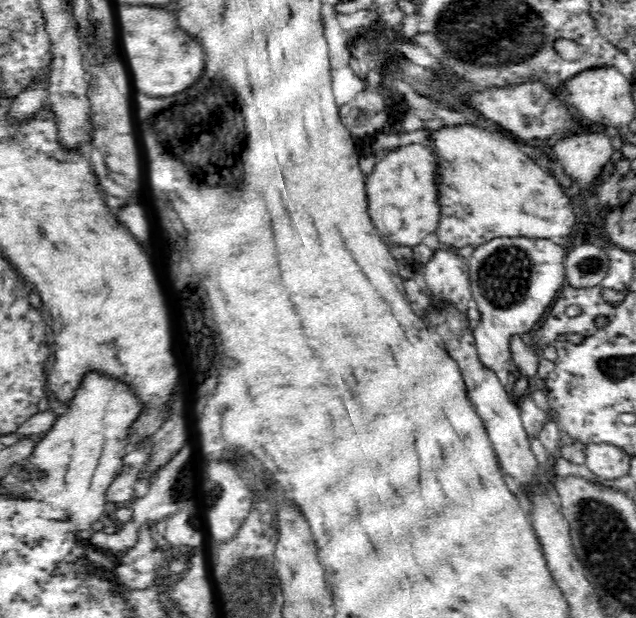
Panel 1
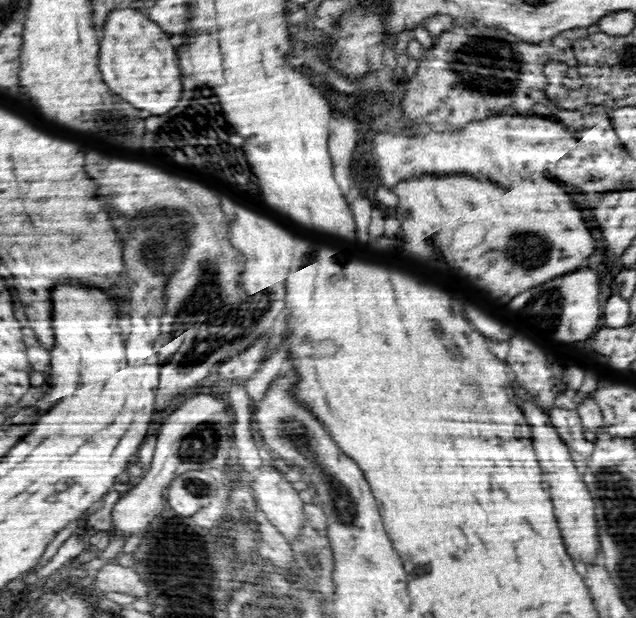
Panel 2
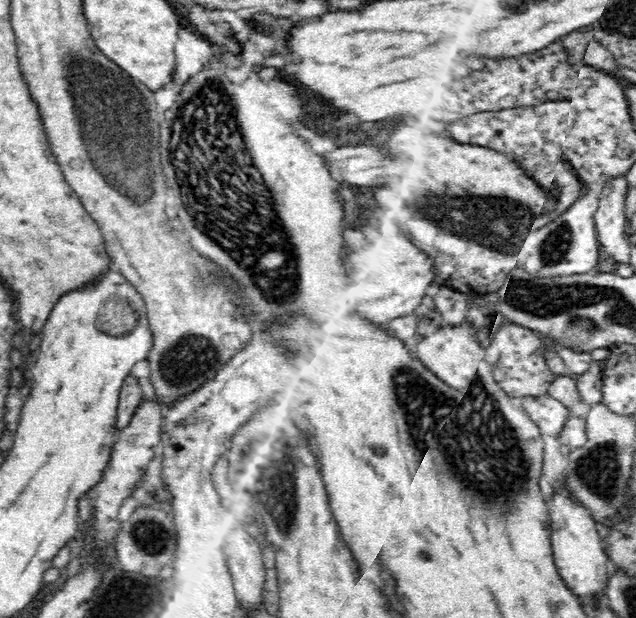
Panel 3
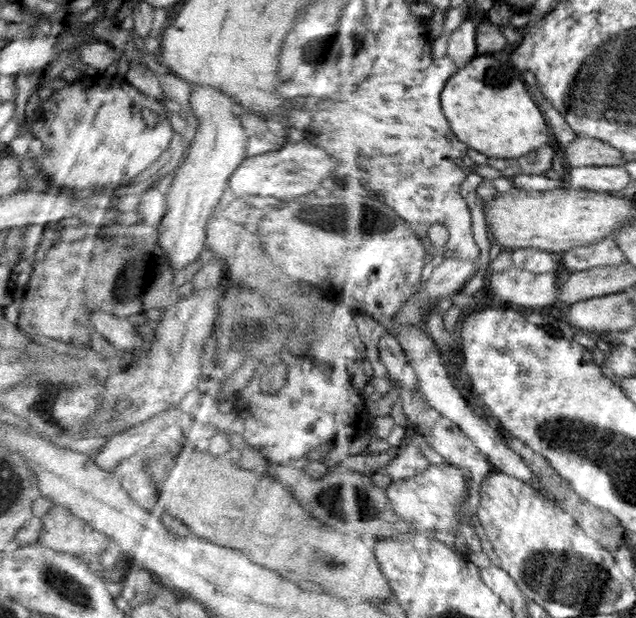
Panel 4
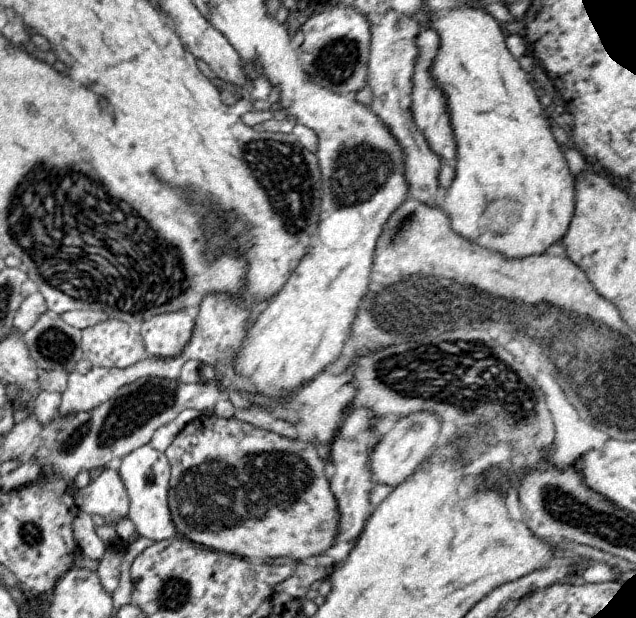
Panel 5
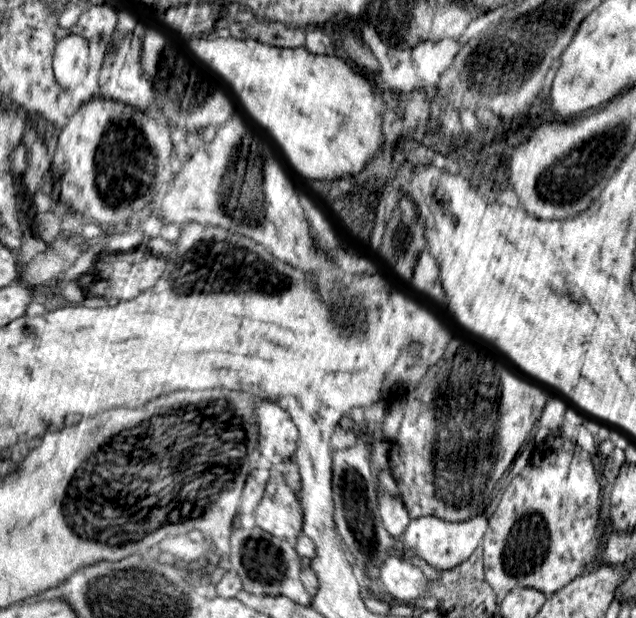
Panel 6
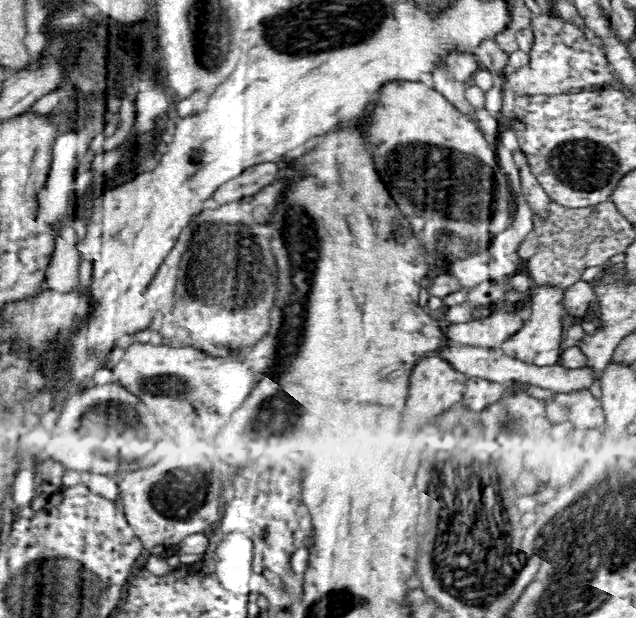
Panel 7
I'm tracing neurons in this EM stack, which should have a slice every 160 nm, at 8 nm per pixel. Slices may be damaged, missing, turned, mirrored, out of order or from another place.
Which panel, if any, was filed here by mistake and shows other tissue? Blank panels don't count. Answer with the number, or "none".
4

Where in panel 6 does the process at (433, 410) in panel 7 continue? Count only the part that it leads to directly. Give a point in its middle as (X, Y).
(279, 432)

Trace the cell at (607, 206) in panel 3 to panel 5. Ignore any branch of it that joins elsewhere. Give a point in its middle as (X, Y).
(107, 495)

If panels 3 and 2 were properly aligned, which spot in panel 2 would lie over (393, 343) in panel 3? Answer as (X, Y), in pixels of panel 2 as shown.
(433, 301)

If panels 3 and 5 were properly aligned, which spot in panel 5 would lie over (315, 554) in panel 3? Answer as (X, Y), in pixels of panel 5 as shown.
(190, 118)

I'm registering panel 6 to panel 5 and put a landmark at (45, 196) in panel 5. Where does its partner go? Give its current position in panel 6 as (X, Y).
(114, 500)

